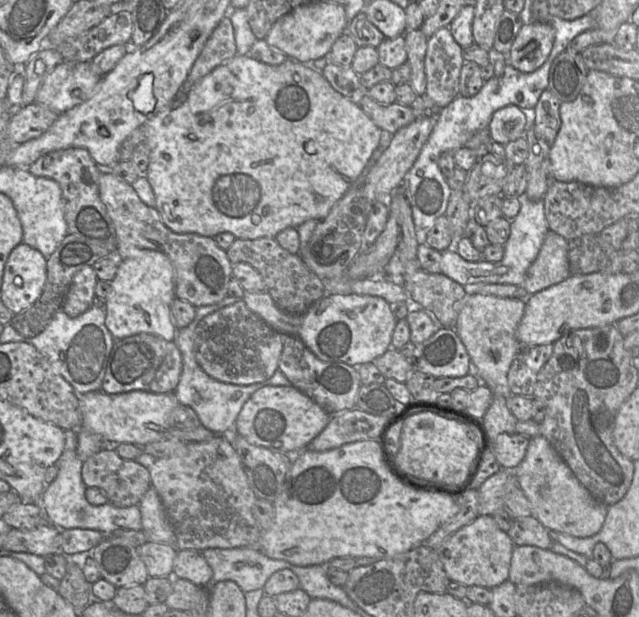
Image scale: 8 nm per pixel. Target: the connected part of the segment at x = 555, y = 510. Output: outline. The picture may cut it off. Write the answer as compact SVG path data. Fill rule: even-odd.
M537 435L529 439L525 457L513 474L530 503L532 516L546 529L583 538L601 530L609 506L594 498L578 481L545 437Z

